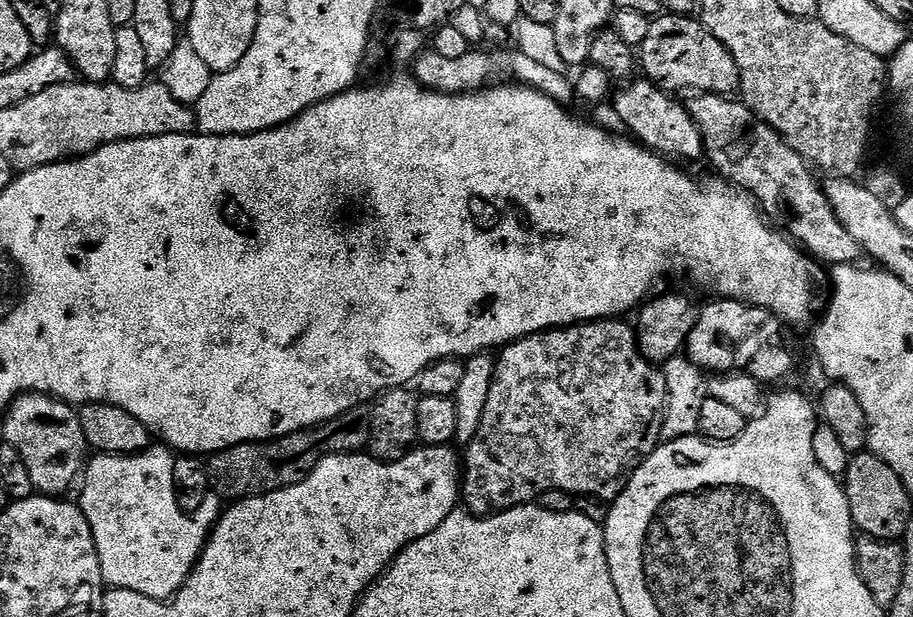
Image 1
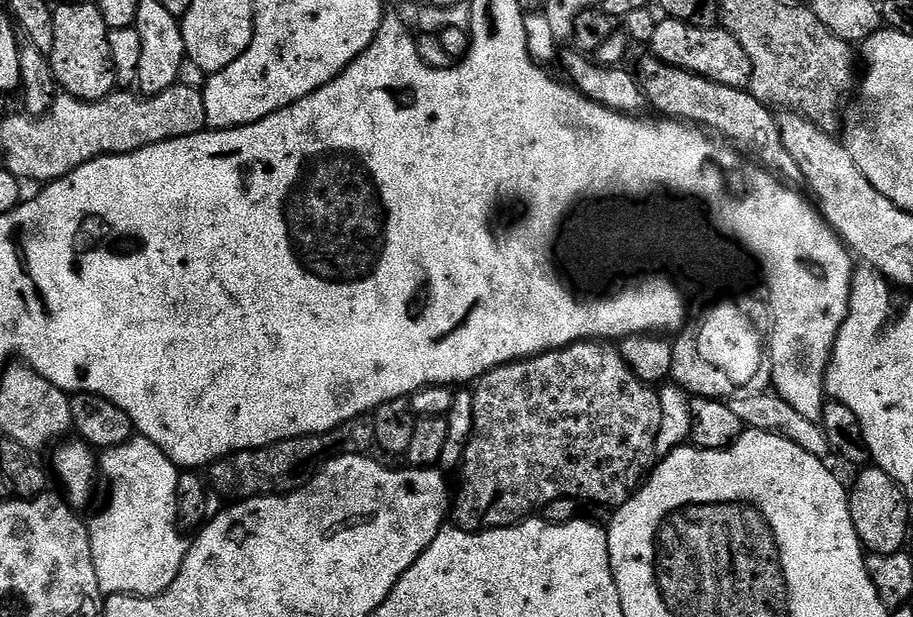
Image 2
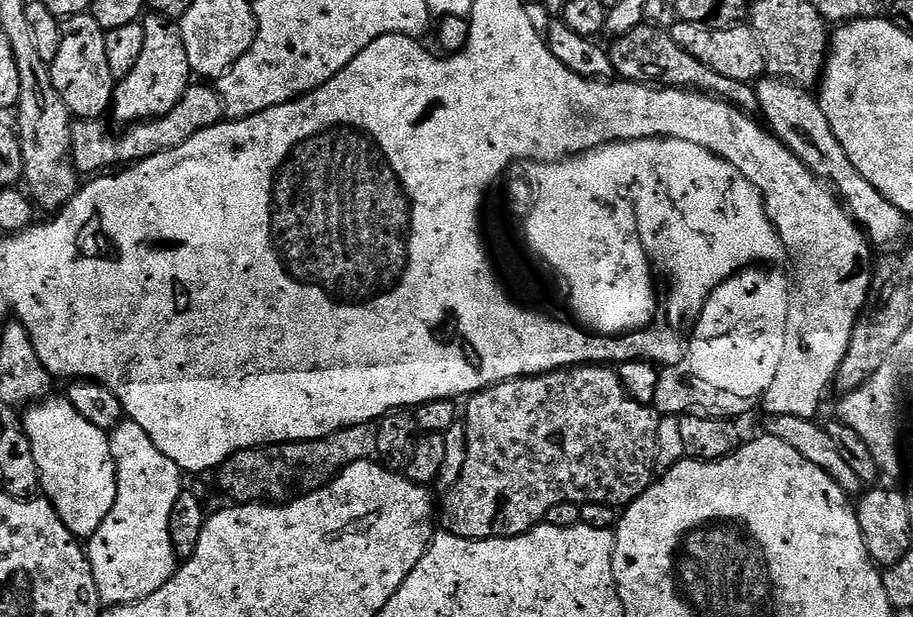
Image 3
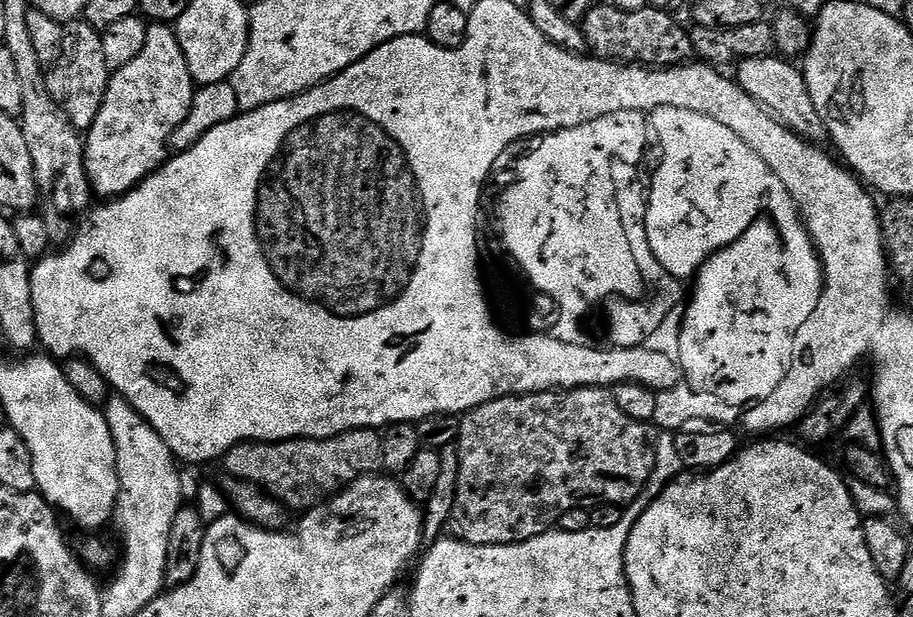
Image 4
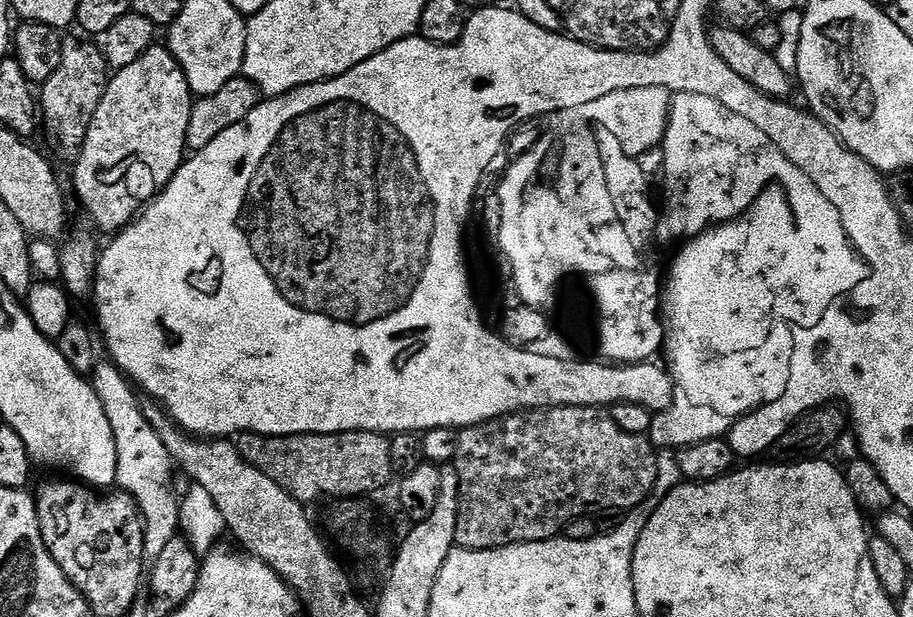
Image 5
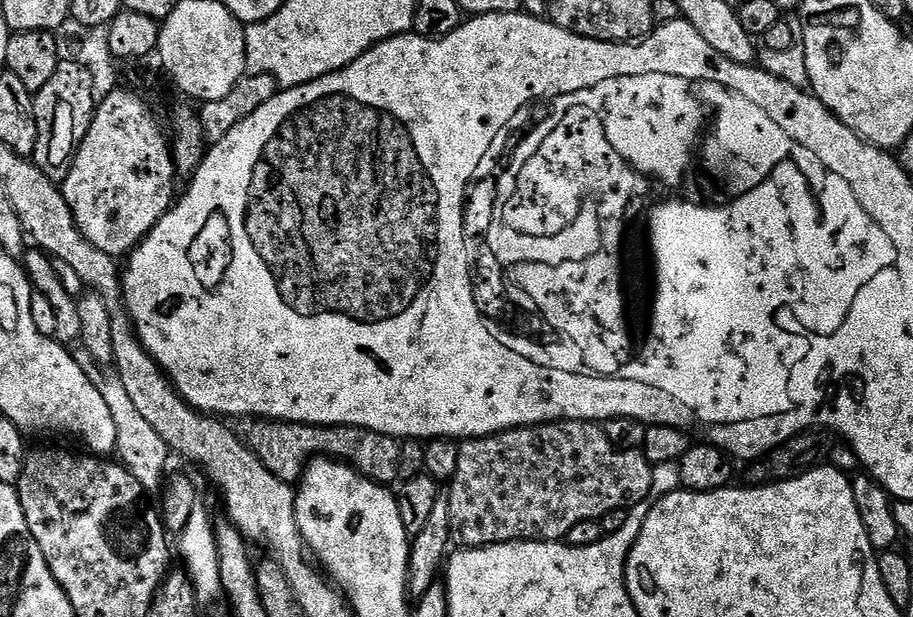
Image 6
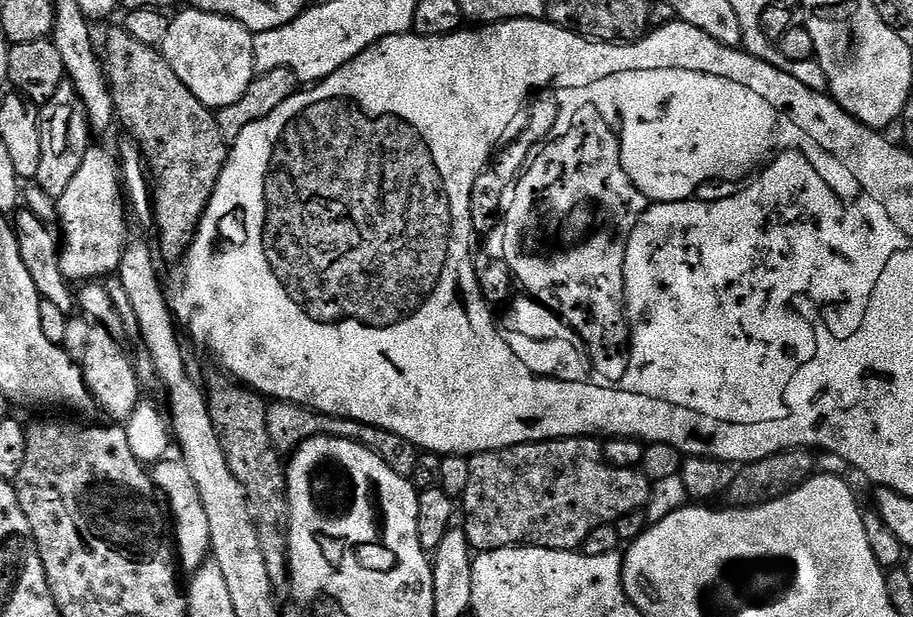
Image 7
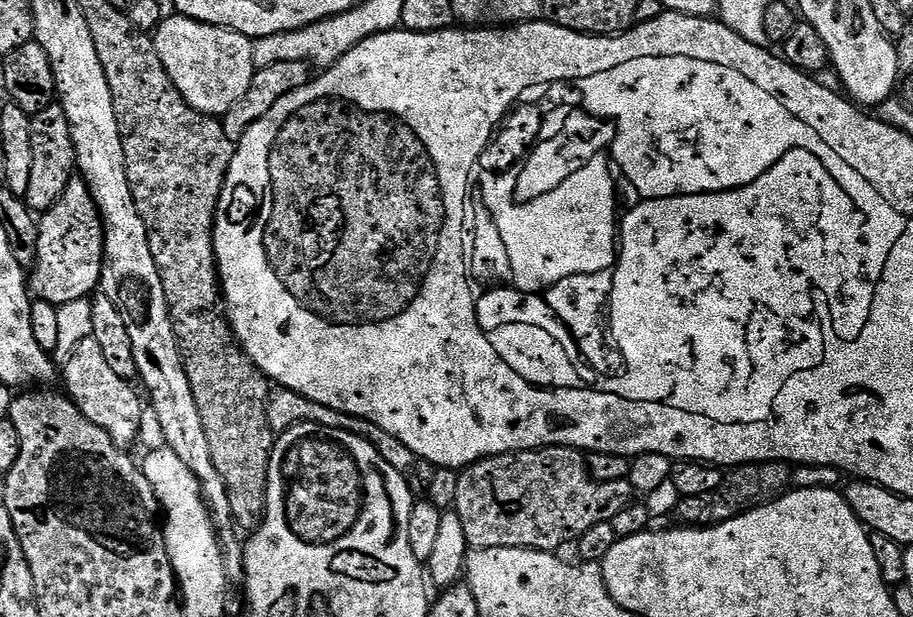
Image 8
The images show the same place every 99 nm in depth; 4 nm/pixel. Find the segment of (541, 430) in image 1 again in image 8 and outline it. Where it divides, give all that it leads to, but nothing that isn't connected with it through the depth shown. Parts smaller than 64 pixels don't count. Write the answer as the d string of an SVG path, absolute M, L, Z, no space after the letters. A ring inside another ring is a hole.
M544 450L507 452L479 460L463 469L457 478L458 490L454 511L462 520L469 549L474 548L533 548L539 552L555 553L559 544L575 541L598 523L611 523L626 506L637 499L629 480L598 482L588 472L583 459L564 460L548 484L548 456Z

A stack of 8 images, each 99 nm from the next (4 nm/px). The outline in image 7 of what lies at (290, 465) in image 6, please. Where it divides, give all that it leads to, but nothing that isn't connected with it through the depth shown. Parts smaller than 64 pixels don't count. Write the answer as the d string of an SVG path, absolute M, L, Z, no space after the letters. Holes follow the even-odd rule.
M285 400L271 401L265 407L264 413L266 414L266 434L270 436L273 449L280 454L291 453L300 441L309 440L312 436L333 436L343 440L358 441L359 444L366 446L376 454L386 466L390 466L394 474L405 478L411 477L414 471L413 465L418 460L417 449L402 438L398 438L398 434L363 424L357 420L348 420L344 416L325 416L323 412L313 412L311 408L304 408L300 404L291 404Z

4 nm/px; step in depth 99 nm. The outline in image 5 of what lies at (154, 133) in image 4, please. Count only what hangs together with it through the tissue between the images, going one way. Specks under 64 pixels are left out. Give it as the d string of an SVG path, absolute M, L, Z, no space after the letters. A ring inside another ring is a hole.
M154 46L138 58L138 62L119 69L109 79L106 94L94 110L90 130L86 130L84 144L75 157L76 173L72 180L76 183L76 194L88 210L87 215L101 233L115 234L127 228L142 209L151 204L164 187L172 181L177 170L186 159L186 130L190 130L190 114L194 103L194 93L182 66L166 46Z

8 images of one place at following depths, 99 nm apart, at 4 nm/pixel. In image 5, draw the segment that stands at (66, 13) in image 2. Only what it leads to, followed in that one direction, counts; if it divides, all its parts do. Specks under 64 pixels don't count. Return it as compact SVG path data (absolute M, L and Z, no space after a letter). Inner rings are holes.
M64 40L62 62L38 92L38 108L42 113L43 127L44 124L48 127L48 132L62 155L72 158L79 153L86 138L86 130L90 130L94 110L98 110L102 94L106 94L109 79L108 63L97 45L95 48L94 45L83 44L80 40Z

